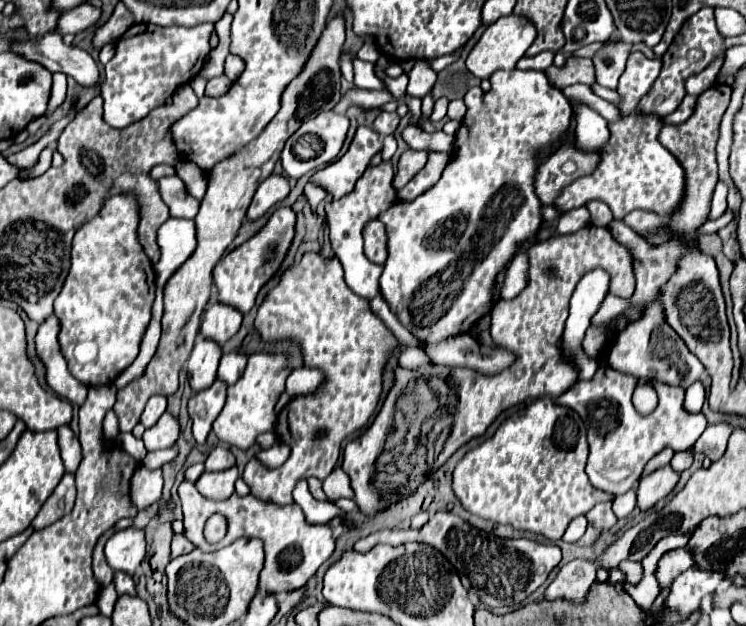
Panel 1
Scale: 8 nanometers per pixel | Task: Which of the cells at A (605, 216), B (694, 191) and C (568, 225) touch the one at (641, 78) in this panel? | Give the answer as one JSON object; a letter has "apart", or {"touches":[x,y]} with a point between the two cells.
{"A":{"touches":[602,202]},"B":{"touches":[685,182]},"C":{"touches":[573,208]}}

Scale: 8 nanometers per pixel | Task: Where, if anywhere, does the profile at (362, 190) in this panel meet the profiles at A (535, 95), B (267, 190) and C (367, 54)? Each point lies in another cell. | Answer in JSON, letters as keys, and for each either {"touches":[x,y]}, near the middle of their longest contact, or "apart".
{"A":{"touches":[379,278]},"B":"apart","C":"apart"}

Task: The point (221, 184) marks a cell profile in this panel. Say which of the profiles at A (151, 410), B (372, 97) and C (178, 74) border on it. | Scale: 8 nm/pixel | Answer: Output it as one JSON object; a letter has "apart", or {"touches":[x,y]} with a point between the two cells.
{"A":{"touches":[147,400]},"B":{"touches":[337,102]},"C":"apart"}

